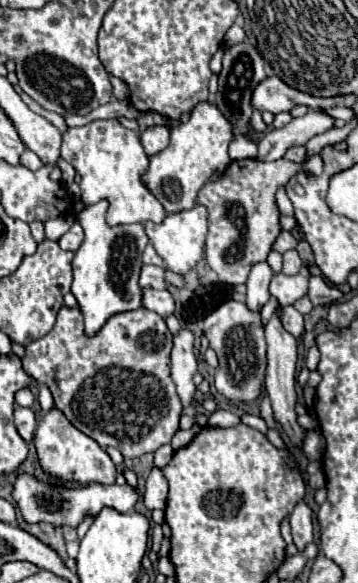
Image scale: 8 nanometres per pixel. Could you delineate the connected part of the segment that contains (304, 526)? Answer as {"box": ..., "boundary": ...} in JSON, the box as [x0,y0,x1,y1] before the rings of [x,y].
{"box":[290,502,314,550],"boundary":[[[298,502],[294,512],[290,514],[290,526],[292,526],[292,538],[298,550],[304,550],[306,544],[312,542],[314,526],[312,526],[312,510],[306,502]]]}

